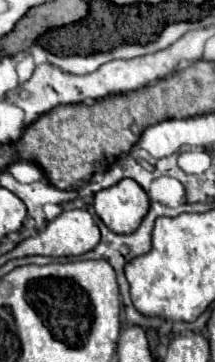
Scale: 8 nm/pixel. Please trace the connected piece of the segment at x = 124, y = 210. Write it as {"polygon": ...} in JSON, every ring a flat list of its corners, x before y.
{"polygon":[[123,178,115,186,99,190,93,200,99,218,109,226,109,230,117,230,117,234,137,230,141,218,149,212,149,206,149,194,131,178]]}

